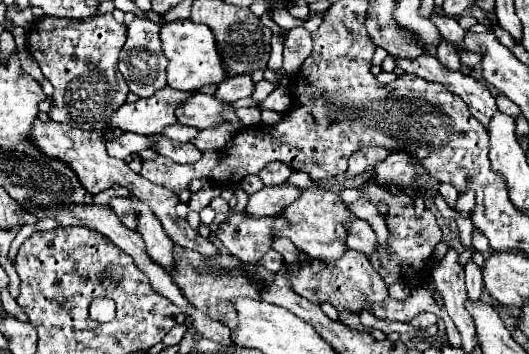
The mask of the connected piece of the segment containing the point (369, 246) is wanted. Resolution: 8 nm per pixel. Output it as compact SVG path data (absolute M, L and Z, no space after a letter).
M355 220L351 224L351 234L347 236L347 246L371 258L377 252L377 236L365 220Z

